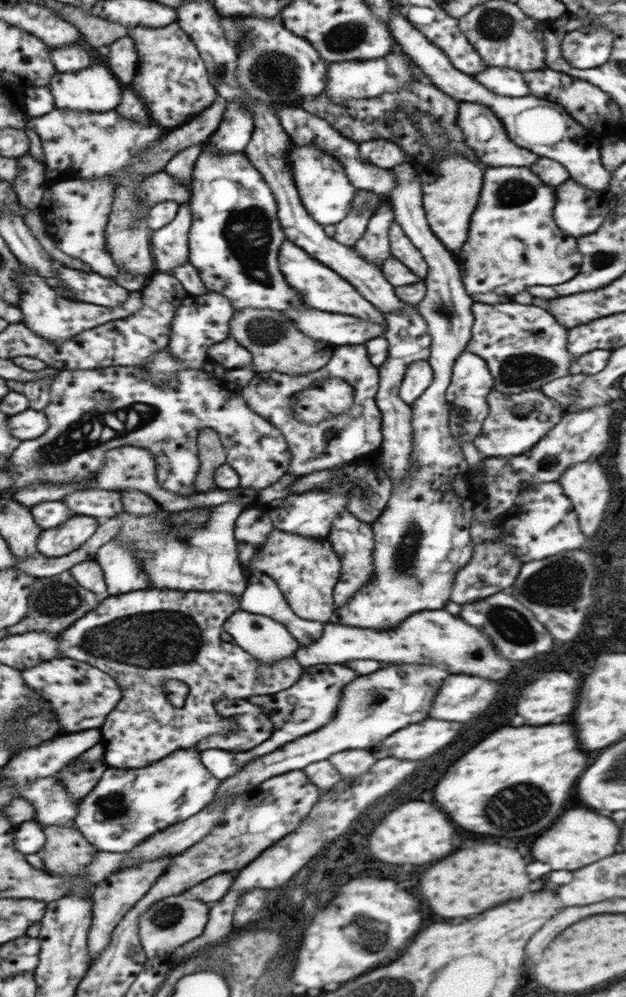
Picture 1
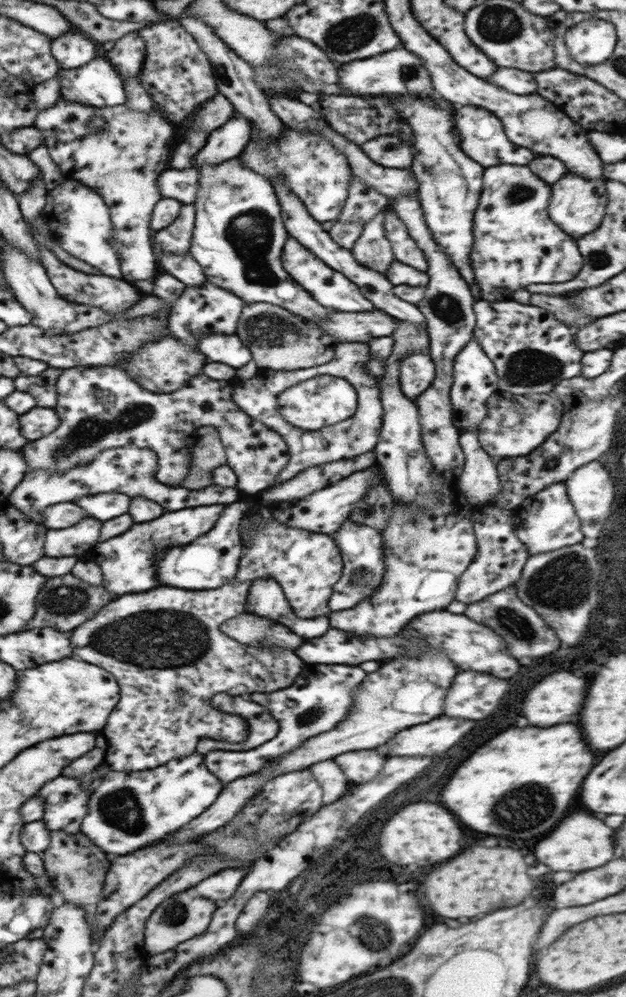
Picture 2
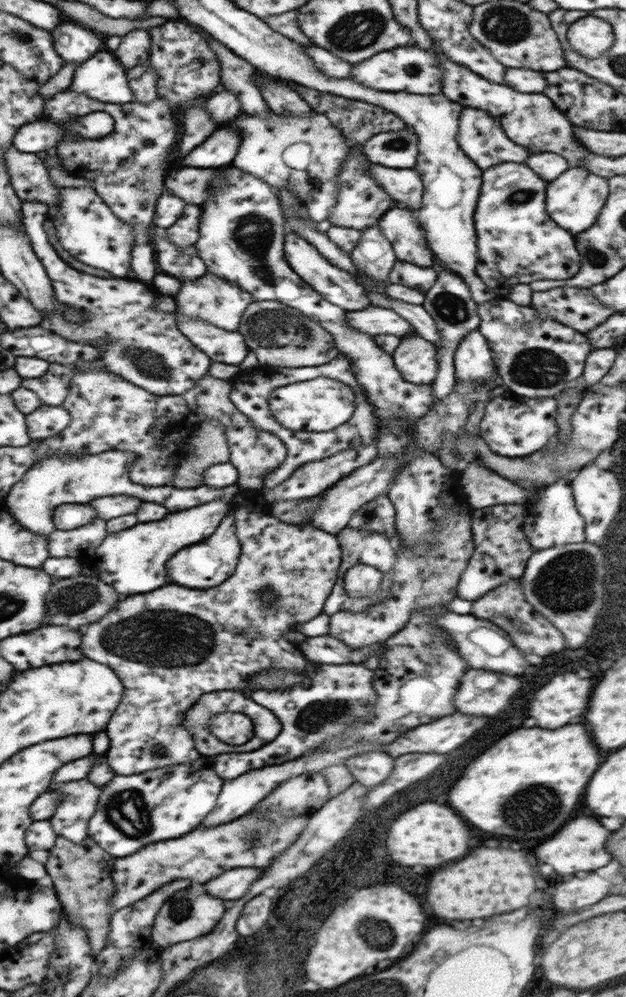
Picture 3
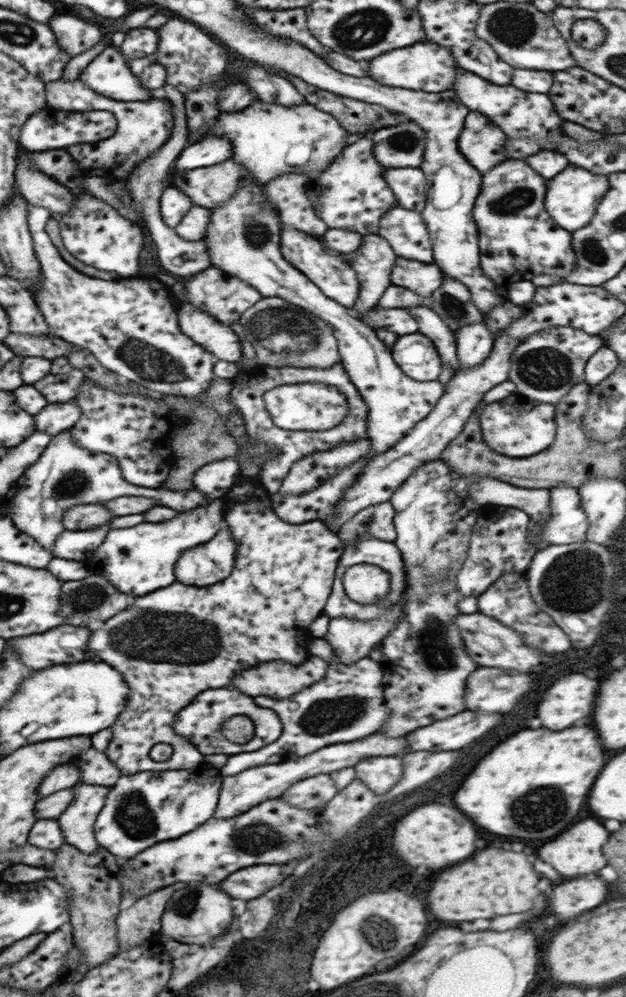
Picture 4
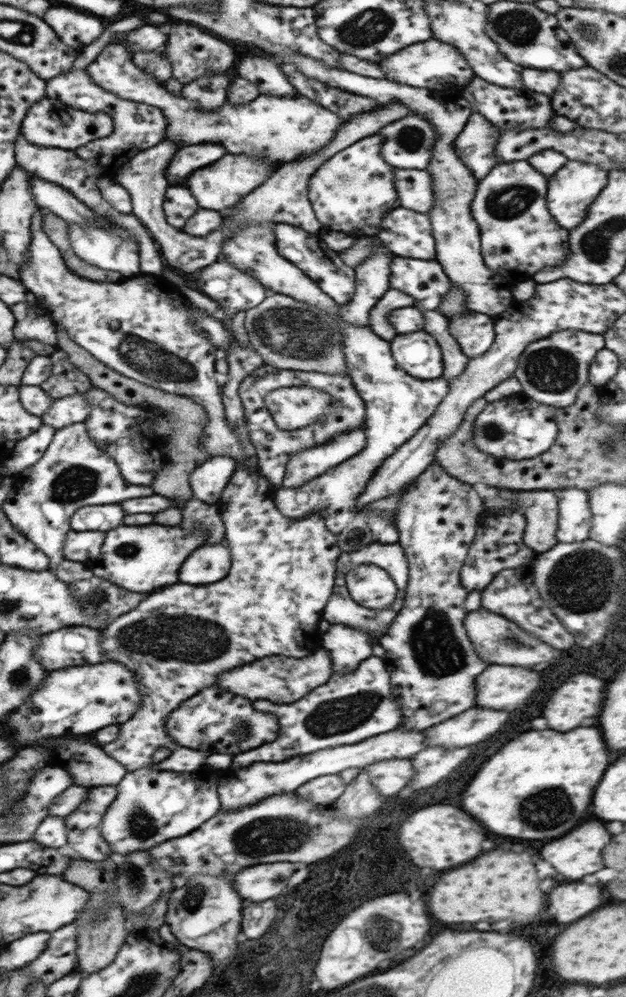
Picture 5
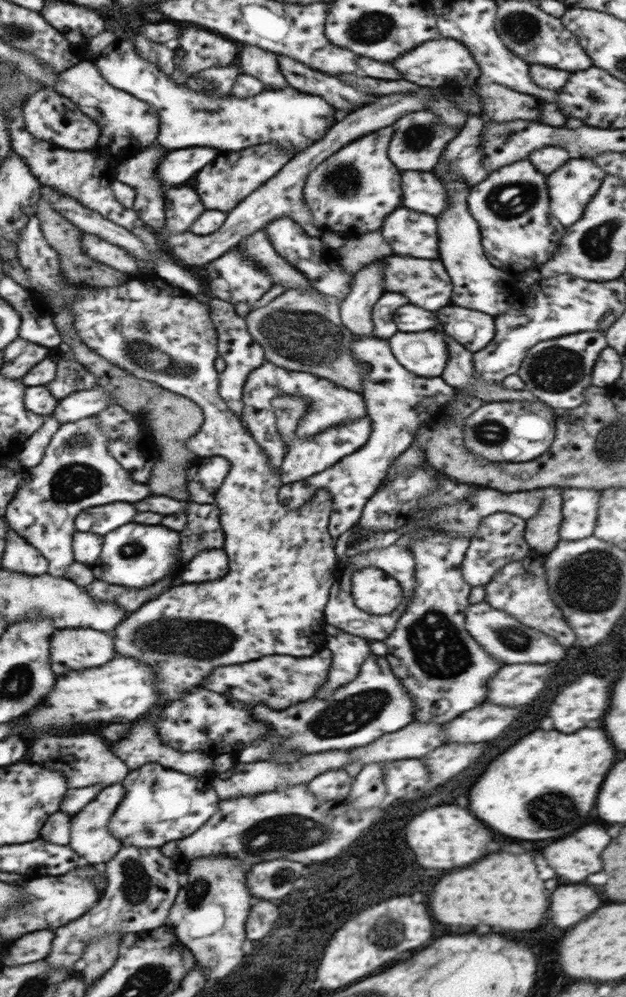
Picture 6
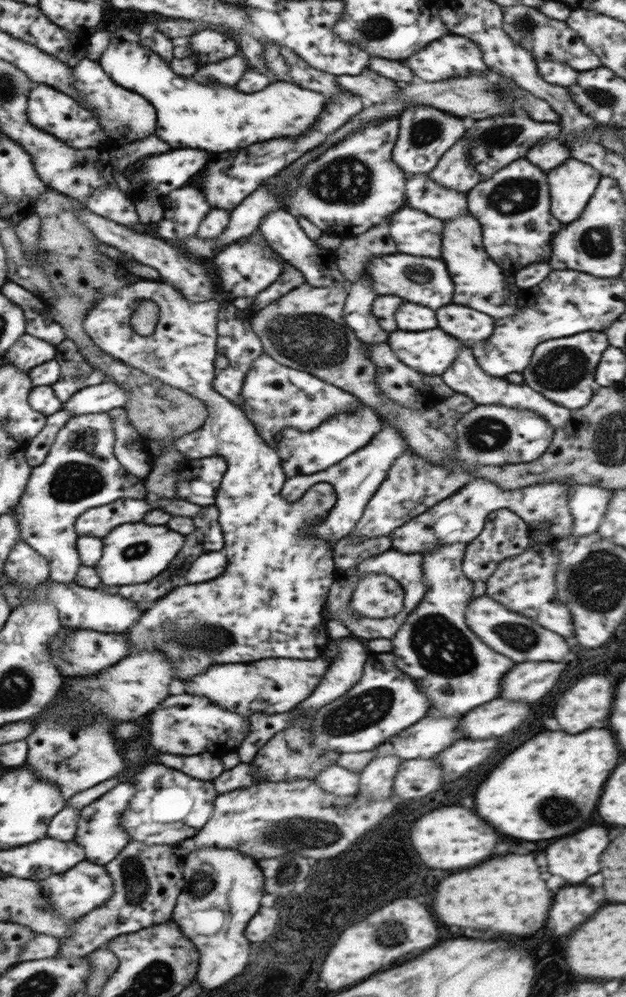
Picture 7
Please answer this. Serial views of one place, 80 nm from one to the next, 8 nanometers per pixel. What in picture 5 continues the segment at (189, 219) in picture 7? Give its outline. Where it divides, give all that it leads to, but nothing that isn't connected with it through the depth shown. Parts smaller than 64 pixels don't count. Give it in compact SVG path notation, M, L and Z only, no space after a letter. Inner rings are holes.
M172 186L165 192L163 202L163 211L166 220L170 226L182 231L182 227L187 220L198 210L197 200L192 196L188 188L180 188L180 186Z

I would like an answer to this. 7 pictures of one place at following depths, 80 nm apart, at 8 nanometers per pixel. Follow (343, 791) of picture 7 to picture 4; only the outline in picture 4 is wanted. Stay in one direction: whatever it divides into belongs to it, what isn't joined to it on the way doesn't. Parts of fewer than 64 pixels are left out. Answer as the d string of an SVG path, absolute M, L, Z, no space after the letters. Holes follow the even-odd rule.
M320 774L292 784L280 798L290 806L310 810L316 807L323 808L326 802L330 802L338 794L338 791L328 774Z

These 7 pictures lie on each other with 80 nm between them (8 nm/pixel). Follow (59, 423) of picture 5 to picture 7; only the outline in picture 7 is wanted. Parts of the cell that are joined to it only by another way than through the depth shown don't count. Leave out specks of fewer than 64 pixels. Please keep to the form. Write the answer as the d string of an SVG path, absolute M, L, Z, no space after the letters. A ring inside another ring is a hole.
M104 382L75 392L63 403L62 409L74 417L108 412L113 408L123 407L125 402L128 402L128 395L123 388L114 383Z

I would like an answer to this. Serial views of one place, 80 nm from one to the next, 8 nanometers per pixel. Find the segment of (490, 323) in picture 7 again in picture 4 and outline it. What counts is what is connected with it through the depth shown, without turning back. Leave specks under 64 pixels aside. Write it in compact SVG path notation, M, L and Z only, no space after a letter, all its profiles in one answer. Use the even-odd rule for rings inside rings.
M485 319L463 326L454 332L459 368L476 366L492 352L495 339L487 329Z

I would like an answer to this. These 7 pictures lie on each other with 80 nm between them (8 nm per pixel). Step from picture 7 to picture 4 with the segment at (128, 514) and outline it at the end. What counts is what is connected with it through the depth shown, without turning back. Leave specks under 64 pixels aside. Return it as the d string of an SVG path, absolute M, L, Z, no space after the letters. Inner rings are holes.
M102 504L76 505L66 510L62 522L65 530L88 530L100 525L108 526L112 514Z

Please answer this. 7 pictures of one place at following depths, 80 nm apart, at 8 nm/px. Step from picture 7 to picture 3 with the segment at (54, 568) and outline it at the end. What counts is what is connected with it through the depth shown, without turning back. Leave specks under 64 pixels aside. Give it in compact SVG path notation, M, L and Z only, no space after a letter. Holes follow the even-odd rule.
M107 450L106 452L88 455L88 454L53 454L42 460L37 460L34 466L24 473L24 476L9 490L4 498L4 502L11 510L12 516L29 531L34 534L46 537L51 535L55 527L53 521L54 509L66 503L80 503L93 501L100 496L116 496L116 494L126 494L134 496L140 500L148 502L158 502L170 512L176 510L188 510L192 506L208 504L213 500L223 500L230 503L239 493L240 488L237 484L224 488L212 488L206 485L198 486L193 489L176 488L172 485L166 486L142 486L134 484L128 478L130 464L137 460L138 453L132 453L121 450Z

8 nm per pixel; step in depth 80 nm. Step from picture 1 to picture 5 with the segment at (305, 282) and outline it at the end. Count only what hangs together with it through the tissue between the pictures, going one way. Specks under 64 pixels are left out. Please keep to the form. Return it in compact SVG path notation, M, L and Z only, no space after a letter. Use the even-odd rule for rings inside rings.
M275 223L274 236L276 238L276 248L280 256L287 258L294 266L304 271L319 287L324 294L333 298L339 305L346 304L352 300L355 284L355 272L351 266L344 264L340 253L328 248L323 242L321 234L312 235L297 226Z

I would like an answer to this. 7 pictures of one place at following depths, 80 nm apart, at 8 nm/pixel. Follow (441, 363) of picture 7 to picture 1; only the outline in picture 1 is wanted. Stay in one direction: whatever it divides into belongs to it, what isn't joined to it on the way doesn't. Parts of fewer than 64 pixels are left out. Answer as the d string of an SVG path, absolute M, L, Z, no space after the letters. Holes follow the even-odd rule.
M417 360L408 365L398 396L412 404L433 382L433 370L427 360Z

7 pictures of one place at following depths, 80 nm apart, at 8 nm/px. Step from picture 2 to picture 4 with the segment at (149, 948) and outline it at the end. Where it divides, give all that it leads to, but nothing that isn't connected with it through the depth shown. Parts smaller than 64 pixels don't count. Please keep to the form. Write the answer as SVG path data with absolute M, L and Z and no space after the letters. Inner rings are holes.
M196 882L194 884L187 883L183 889L176 890L175 893L168 899L165 906L165 912L160 917L160 928L157 935L173 938L178 942L184 943L186 946L197 944L205 946L210 941L215 941L215 938L222 936L228 928L230 921L234 918L232 906L230 906L232 898L228 898L228 894L219 888L219 883L208 884L207 882Z

